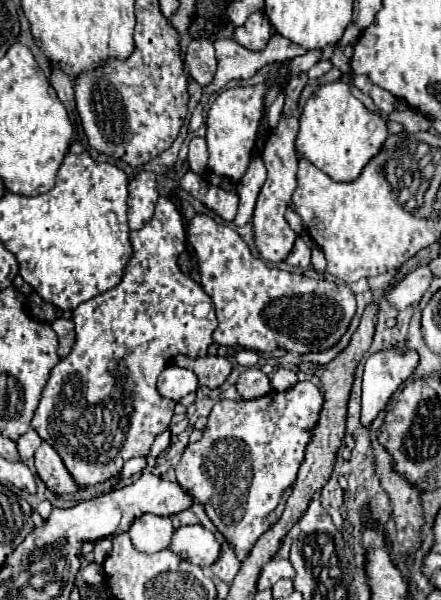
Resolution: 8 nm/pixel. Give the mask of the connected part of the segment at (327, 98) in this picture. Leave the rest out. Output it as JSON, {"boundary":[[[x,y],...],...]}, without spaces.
{"boundary":[[[341,78],[333,84],[319,86],[307,100],[299,116],[299,132],[295,138],[297,152],[323,170],[335,182],[353,182],[363,166],[381,150],[389,132],[383,116],[369,112],[349,90]]]}

